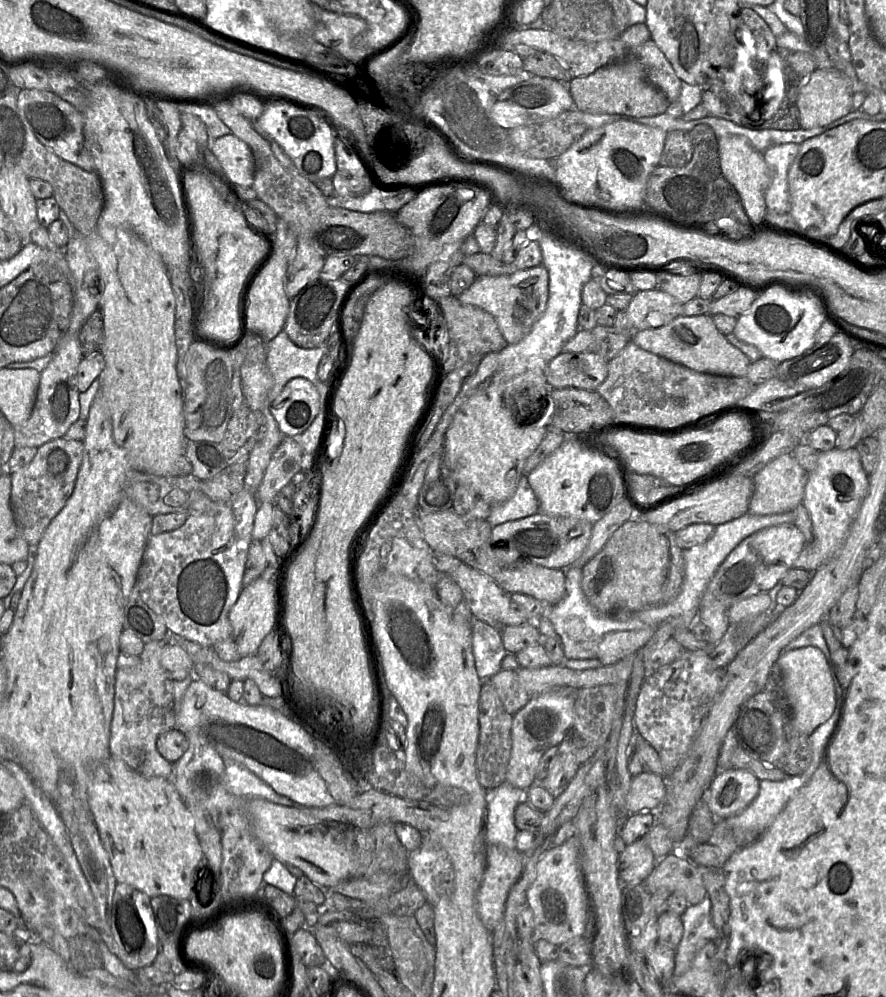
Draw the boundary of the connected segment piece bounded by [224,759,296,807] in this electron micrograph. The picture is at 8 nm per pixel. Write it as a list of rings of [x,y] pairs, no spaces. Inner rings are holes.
[[[224,759],[224,762],[225,784],[233,794],[262,798],[283,806],[296,805],[287,796],[276,792],[270,785],[241,764],[230,759]]]

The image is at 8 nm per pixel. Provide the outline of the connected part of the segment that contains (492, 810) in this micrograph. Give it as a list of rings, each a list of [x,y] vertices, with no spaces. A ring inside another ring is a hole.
[[[507,781],[493,789],[486,790],[488,813],[485,823],[485,842],[514,849],[517,834],[514,811],[516,806],[524,800],[525,790],[511,785]]]

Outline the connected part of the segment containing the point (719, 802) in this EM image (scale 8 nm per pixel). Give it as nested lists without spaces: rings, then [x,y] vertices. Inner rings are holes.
[[[730,768],[716,774],[706,803],[717,819],[726,819],[745,810],[759,793],[760,780],[751,772]]]

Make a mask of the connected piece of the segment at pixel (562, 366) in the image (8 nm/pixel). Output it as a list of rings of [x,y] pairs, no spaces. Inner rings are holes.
[[[563,352],[546,367],[546,380],[552,388],[596,390],[606,379],[608,361],[596,352]]]

